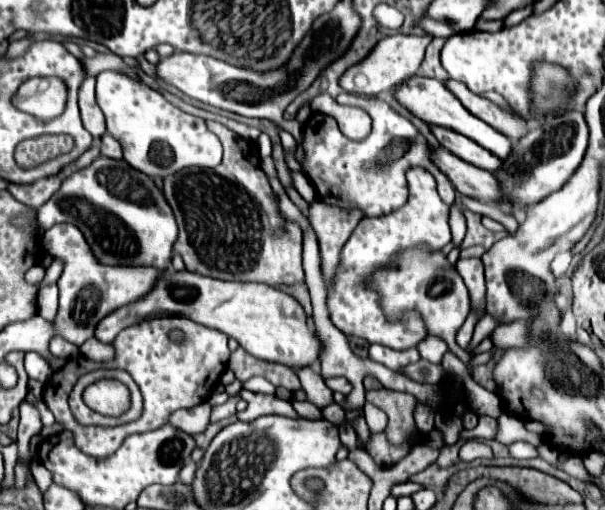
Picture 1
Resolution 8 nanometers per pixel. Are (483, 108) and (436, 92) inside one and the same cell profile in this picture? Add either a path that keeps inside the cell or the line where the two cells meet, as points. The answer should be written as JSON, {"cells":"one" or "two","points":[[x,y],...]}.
{"cells":"two","points":[[445,83],[447,89],[459,99],[467,111],[470,111],[475,117],[491,125],[499,133],[510,137],[513,141]]}

